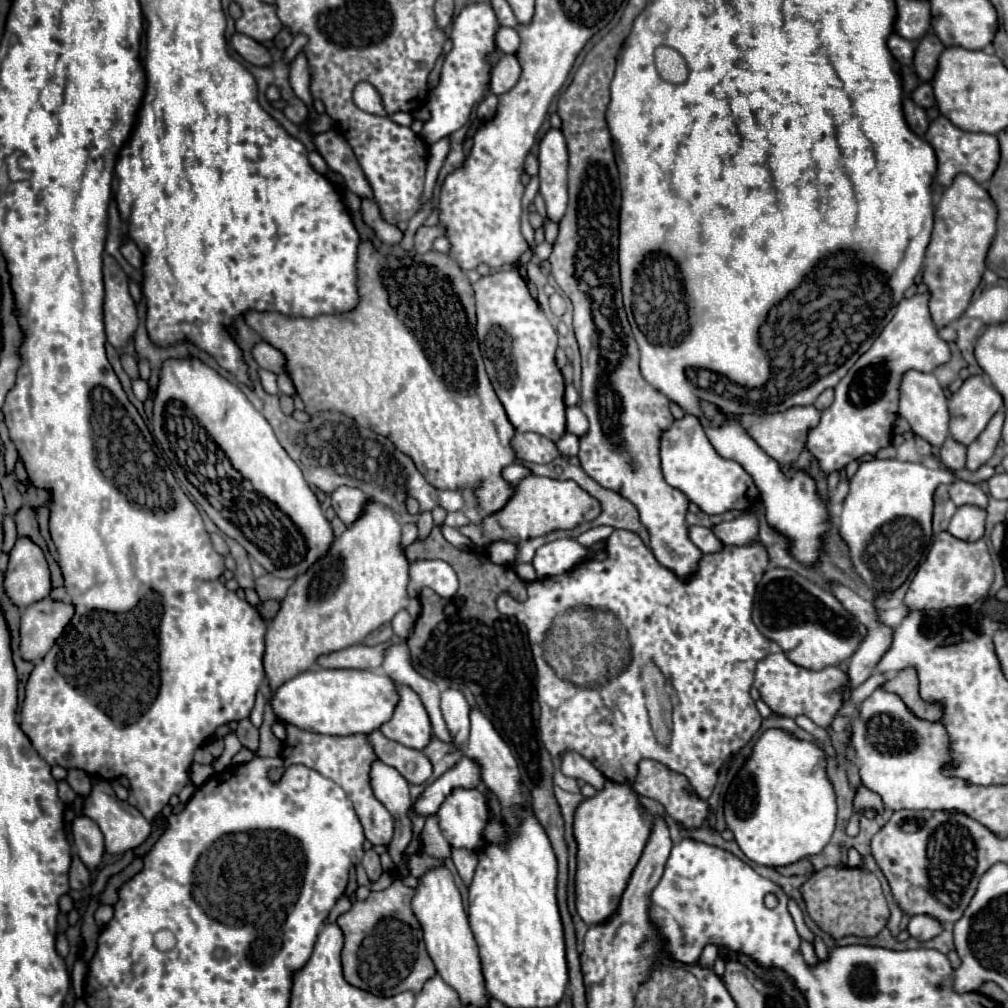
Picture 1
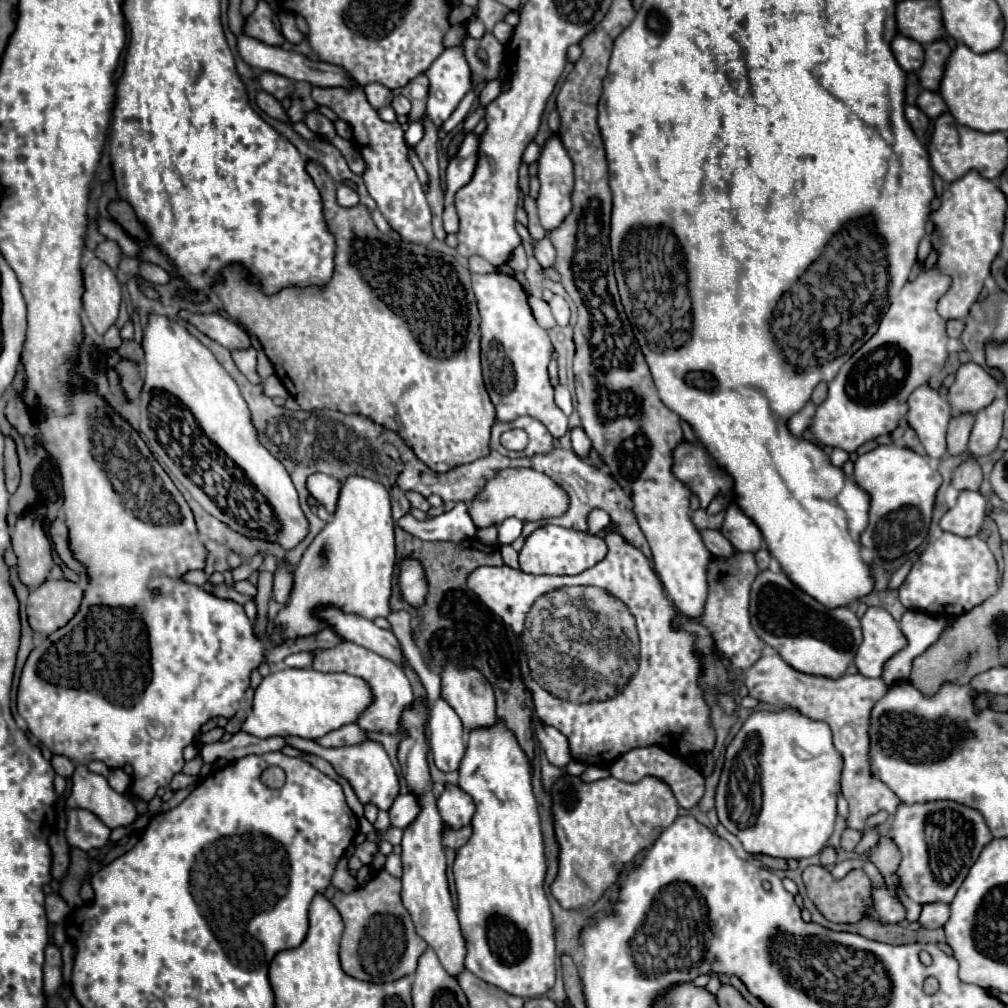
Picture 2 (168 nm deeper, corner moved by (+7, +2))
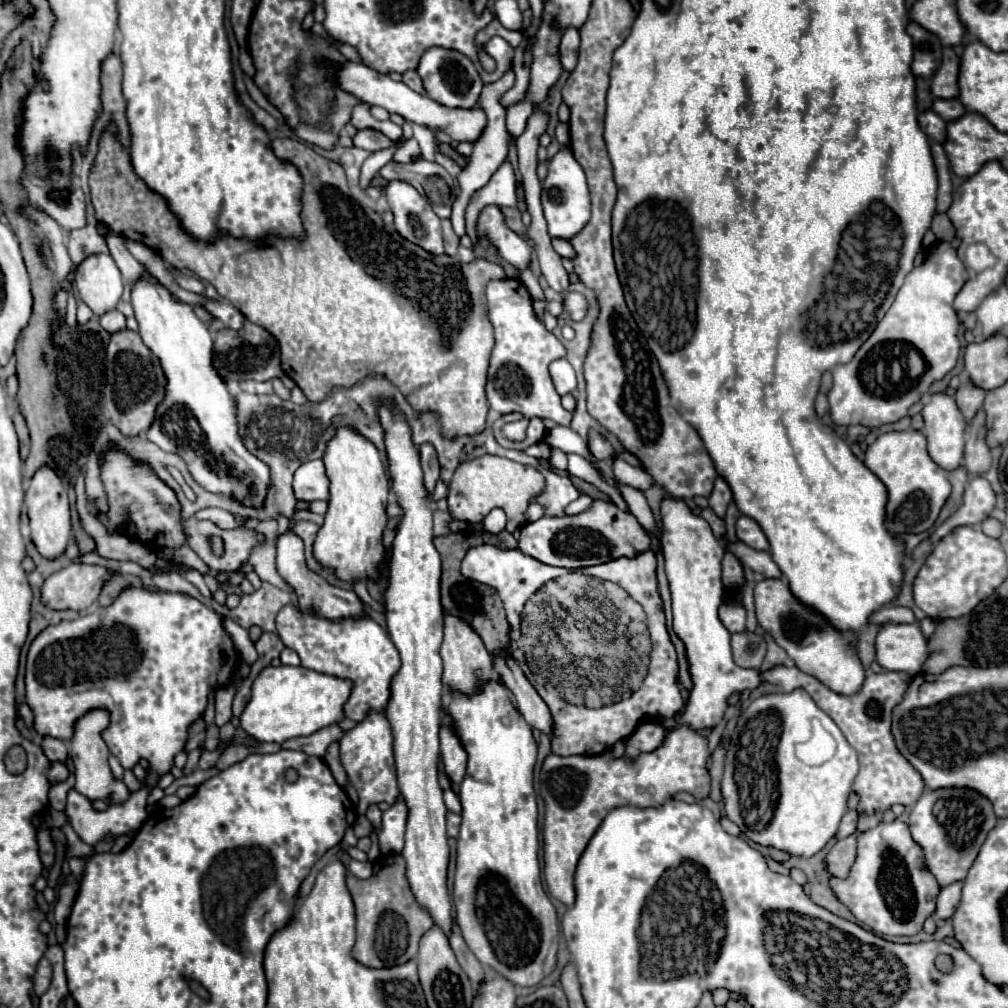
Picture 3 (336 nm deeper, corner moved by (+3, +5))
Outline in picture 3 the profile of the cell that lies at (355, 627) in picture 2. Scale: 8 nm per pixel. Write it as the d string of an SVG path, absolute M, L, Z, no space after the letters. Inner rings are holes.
M287 531L287 533L279 535L279 539L277 539L277 571L295 589L295 593L299 597L299 609L303 609L303 611L315 611L315 613L319 613L327 619L335 619L335 621L349 617L349 615L351 617L365 615L365 607L363 607L361 599L355 595L355 591L347 591L347 589L327 583L321 575L313 573L305 565L303 541L293 531Z

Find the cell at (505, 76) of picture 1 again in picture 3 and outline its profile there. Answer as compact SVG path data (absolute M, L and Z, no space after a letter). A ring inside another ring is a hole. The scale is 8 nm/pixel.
M353 61L343 63L341 71L339 71L339 85L343 91L353 93L367 105L379 105L379 107L387 109L389 113L399 113L405 121L417 123L421 127L429 127L433 131L443 131L459 143L463 143L463 141L475 143L479 139L479 133L483 133L483 129L487 125L487 117L485 117L483 109L447 109L445 105L439 105L431 97L415 93L403 81L393 81L389 75L383 75L363 63L353 63Z

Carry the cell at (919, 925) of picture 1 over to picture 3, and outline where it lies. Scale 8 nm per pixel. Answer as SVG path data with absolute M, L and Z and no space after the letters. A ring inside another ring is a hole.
M957 881L957 883L951 883L941 889L939 899L937 899L937 911L935 911L935 915L939 919L949 919L955 913L957 905L959 905L959 897L961 897L961 887L963 887L963 883Z

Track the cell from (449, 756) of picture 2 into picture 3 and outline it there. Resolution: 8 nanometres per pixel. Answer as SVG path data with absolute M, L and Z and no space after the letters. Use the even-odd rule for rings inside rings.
M445 717L445 725L441 727L441 757L445 765L445 773L451 779L451 783L461 783L465 777L465 765L467 765L467 753L461 747L461 741L453 735L451 721Z

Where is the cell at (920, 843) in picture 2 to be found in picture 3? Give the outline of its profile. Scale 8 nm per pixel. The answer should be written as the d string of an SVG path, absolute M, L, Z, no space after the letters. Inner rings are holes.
M945 787L945 789L927 789L925 795L915 803L911 811L911 835L925 851L925 863L931 873L937 877L939 885L951 885L967 877L987 833L995 827L997 817L993 805L975 789L967 787Z

